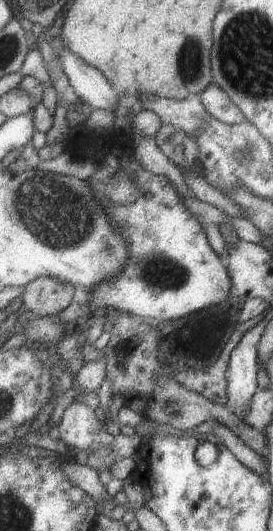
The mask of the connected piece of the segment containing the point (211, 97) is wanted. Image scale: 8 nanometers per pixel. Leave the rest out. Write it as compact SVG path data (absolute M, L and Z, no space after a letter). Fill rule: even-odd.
M212 83L199 94L204 109L211 117L228 125L246 121L246 116L230 101L228 94L218 84Z

